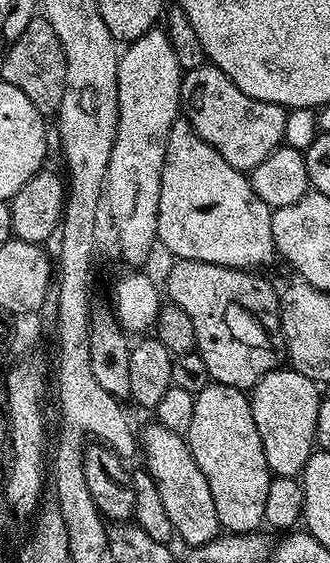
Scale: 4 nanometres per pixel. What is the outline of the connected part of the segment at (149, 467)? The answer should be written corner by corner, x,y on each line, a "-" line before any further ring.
150,424
143,430
143,458
145,469
157,484
157,492
161,492
161,504
165,504
165,512
169,516
172,531
184,542
184,547
204,546
220,537
221,527
217,520
217,508
213,508
213,492
209,492
209,483
205,480
205,472
197,468
197,460
193,460
193,452
187,447
187,439
177,432
169,432
169,428
158,424

